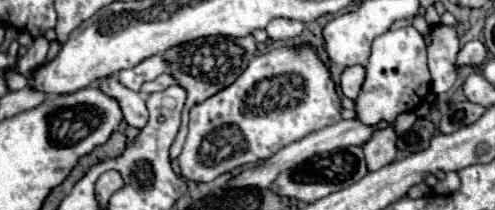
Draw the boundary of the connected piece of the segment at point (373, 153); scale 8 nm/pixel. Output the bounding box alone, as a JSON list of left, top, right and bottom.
[363,127,397,171]

